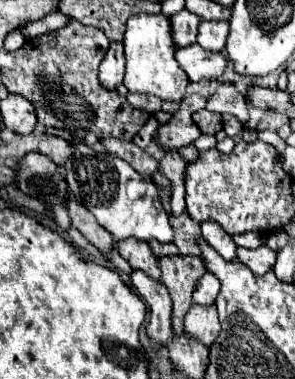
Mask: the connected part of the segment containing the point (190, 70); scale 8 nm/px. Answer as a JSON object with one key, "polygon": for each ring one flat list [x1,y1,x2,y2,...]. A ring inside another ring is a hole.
{"polygon":[[198,43,176,49,176,61,190,81,218,79,226,67,226,59,222,53,210,53]]}

